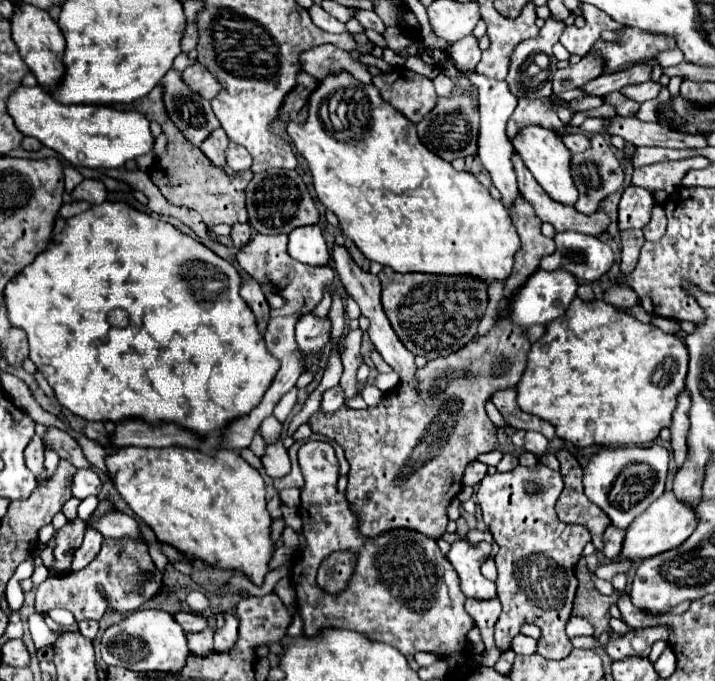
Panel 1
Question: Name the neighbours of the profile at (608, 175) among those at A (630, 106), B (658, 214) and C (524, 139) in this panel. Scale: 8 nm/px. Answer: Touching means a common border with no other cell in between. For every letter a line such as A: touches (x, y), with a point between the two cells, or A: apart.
A: apart
B: apart
C: touches (573, 180)

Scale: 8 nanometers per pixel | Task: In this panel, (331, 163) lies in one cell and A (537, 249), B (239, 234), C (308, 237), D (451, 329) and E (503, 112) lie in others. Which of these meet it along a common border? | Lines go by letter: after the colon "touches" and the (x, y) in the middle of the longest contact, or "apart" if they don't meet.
A: touches (519, 244)
B: apart
C: apart
D: touches (436, 273)
E: touches (504, 206)

